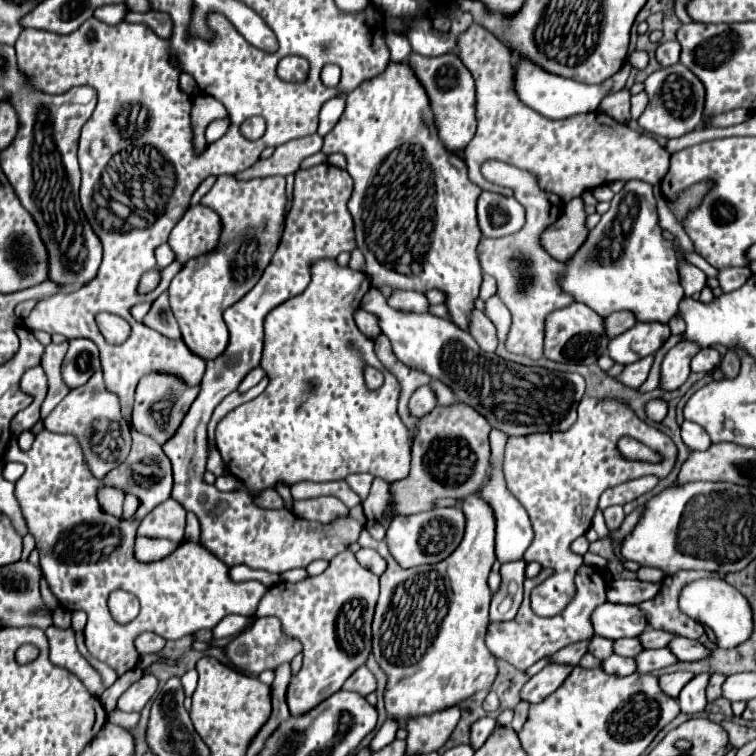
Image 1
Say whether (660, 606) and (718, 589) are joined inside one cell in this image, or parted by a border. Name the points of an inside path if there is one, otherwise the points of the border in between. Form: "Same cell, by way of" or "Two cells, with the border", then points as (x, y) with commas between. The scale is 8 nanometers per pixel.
Two cells, with the border (705, 633), (705, 628), (700, 622), (686, 616), (680, 610), (679, 593), (686, 584), (694, 580), (702, 578), (725, 579)

